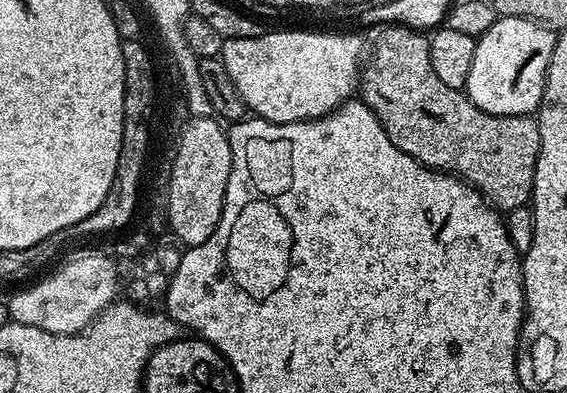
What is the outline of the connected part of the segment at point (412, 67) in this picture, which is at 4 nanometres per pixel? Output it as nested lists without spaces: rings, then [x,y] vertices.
[[[385,26],[384,31],[380,35],[380,40],[376,43],[376,56],[372,59],[372,64],[365,66],[362,71],[362,78],[358,84],[359,94],[362,96],[364,103],[375,113],[378,121],[382,125],[382,129],[386,129],[386,133],[390,137],[390,141],[398,149],[402,149],[402,153],[406,153],[410,157],[414,157],[424,167],[430,167],[434,171],[443,171],[451,173],[464,180],[465,183],[472,184],[493,207],[501,212],[507,213],[513,211],[515,207],[523,207],[532,198],[532,182],[534,181],[534,169],[538,161],[538,153],[540,147],[539,125],[532,115],[491,115],[485,111],[479,111],[471,99],[468,98],[464,91],[455,91],[448,88],[443,81],[438,81],[438,77],[434,73],[434,69],[430,65],[430,49],[428,48],[428,39],[419,31],[413,31],[411,27],[394,27]]]

